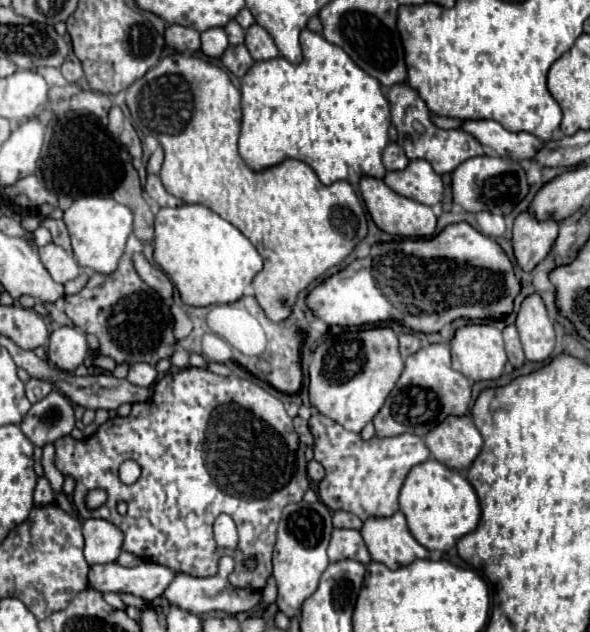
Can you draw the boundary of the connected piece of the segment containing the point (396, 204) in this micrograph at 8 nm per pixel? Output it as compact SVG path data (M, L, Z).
M363 176L359 182L361 196L365 200L365 206L373 218L373 222L387 234L391 236L405 236L405 238L431 238L435 234L435 214L429 206L419 204L411 198L405 198L397 192L393 192L381 178L373 176Z

